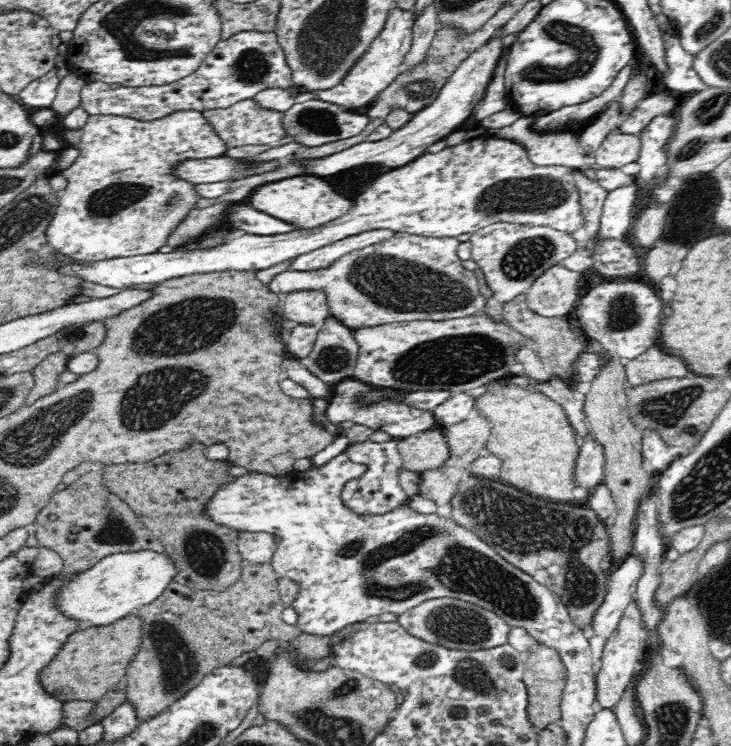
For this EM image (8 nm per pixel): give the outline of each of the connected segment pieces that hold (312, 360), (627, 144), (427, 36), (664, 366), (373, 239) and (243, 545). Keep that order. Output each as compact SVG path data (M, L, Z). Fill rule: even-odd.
M328 316L318 331L312 352L302 362L314 376L335 385L353 376L358 357L353 329Z
M618 127L614 128L596 150L592 166L601 169L621 169L638 160L640 148L639 135L622 134Z
M433 3L428 4L424 8L424 12L415 18L413 24L413 39L408 54L404 57L401 72L407 68L414 68L418 62L424 60L424 56L436 36L436 30L438 30L438 13L434 8Z
M652 347L644 354L623 362L627 385L640 386L653 380L684 378L689 370L682 358L672 356L661 347Z
M388 229L364 231L293 258L288 269L289 271L310 271L328 268L337 258L366 246L388 240L394 234L393 230Z
M241 531L237 545L243 560L258 564L270 563L278 552L274 537L270 533Z

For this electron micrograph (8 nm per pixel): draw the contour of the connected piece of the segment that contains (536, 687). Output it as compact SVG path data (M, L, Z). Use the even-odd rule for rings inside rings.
M545 645L532 654L524 655L524 662L523 682L528 690L528 718L536 730L543 729L558 722L561 717L560 702L567 680L565 665L557 651Z

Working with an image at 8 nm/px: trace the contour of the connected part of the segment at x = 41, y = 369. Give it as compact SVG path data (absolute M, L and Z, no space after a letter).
M54 353L46 357L39 365L36 365L31 370L35 383L32 390L28 393L24 405L28 406L39 398L45 397L47 394L59 389L60 387L56 385L58 375L66 372L68 361L68 355Z

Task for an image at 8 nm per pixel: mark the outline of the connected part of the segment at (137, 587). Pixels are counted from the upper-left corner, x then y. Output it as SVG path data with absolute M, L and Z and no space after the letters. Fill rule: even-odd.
M139 550L111 554L88 570L72 575L72 580L58 590L56 605L60 613L77 620L81 627L108 626L162 596L166 586L174 581L174 576L176 565L166 552Z

